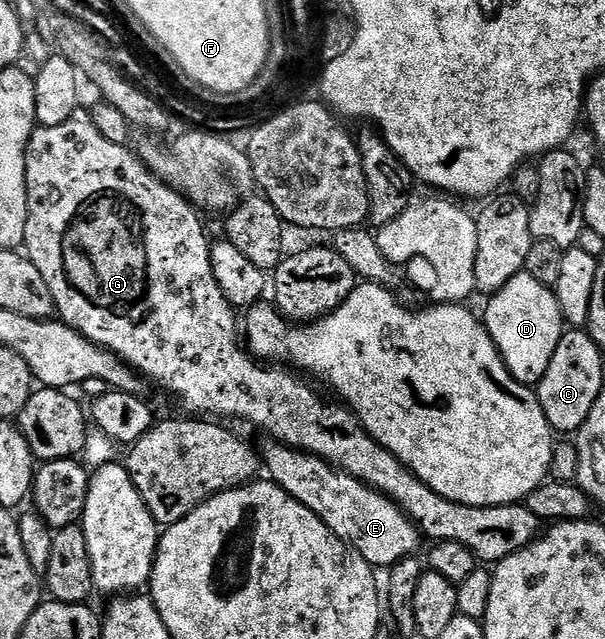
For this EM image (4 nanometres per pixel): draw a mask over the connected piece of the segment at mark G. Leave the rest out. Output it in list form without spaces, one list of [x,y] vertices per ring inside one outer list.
[[[77,111],[66,123],[62,123],[58,127],[38,125],[28,141],[28,221],[24,253],[30,258],[31,263],[36,267],[36,271],[40,271],[40,275],[44,275],[44,283],[48,283],[48,291],[52,291],[52,299],[60,320],[66,325],[72,326],[77,333],[82,333],[92,343],[96,343],[108,350],[109,353],[121,357],[131,369],[141,374],[147,382],[155,381],[164,392],[171,393],[190,412],[187,414],[201,415],[206,419],[239,417],[240,420],[247,421],[248,424],[255,425],[258,429],[263,429],[268,435],[267,438],[280,441],[284,445],[290,445],[293,449],[301,449],[302,452],[310,454],[311,457],[324,459],[335,469],[340,469],[358,481],[363,481],[368,487],[372,487],[392,503],[396,503],[396,507],[400,507],[400,511],[418,526],[419,534],[423,538],[430,537],[431,542],[451,541],[452,543],[460,543],[460,547],[468,547],[468,551],[472,551],[479,562],[497,563],[508,559],[508,555],[512,555],[538,540],[543,532],[544,522],[536,515],[532,515],[532,511],[528,511],[528,507],[524,503],[497,505],[496,507],[468,507],[464,503],[452,503],[448,499],[444,499],[444,495],[436,495],[436,491],[432,491],[432,487],[428,487],[411,469],[404,467],[404,463],[400,463],[400,459],[396,459],[396,455],[392,455],[384,447],[380,447],[380,443],[376,443],[376,439],[372,439],[372,435],[368,435],[366,428],[358,422],[356,414],[350,412],[345,404],[333,405],[328,398],[321,397],[308,382],[301,381],[301,379],[306,379],[295,375],[289,368],[267,367],[263,362],[255,359],[249,348],[240,340],[239,314],[224,295],[224,291],[212,271],[212,255],[210,254],[212,241],[208,236],[208,229],[204,221],[202,225],[201,219],[198,218],[201,217],[199,210],[195,209],[185,197],[181,197],[171,185],[165,185],[142,162],[141,156],[135,150],[133,153],[132,150],[133,148],[120,143],[112,143],[112,139],[106,139],[96,127],[96,123],[90,121],[89,112],[86,111]]]

